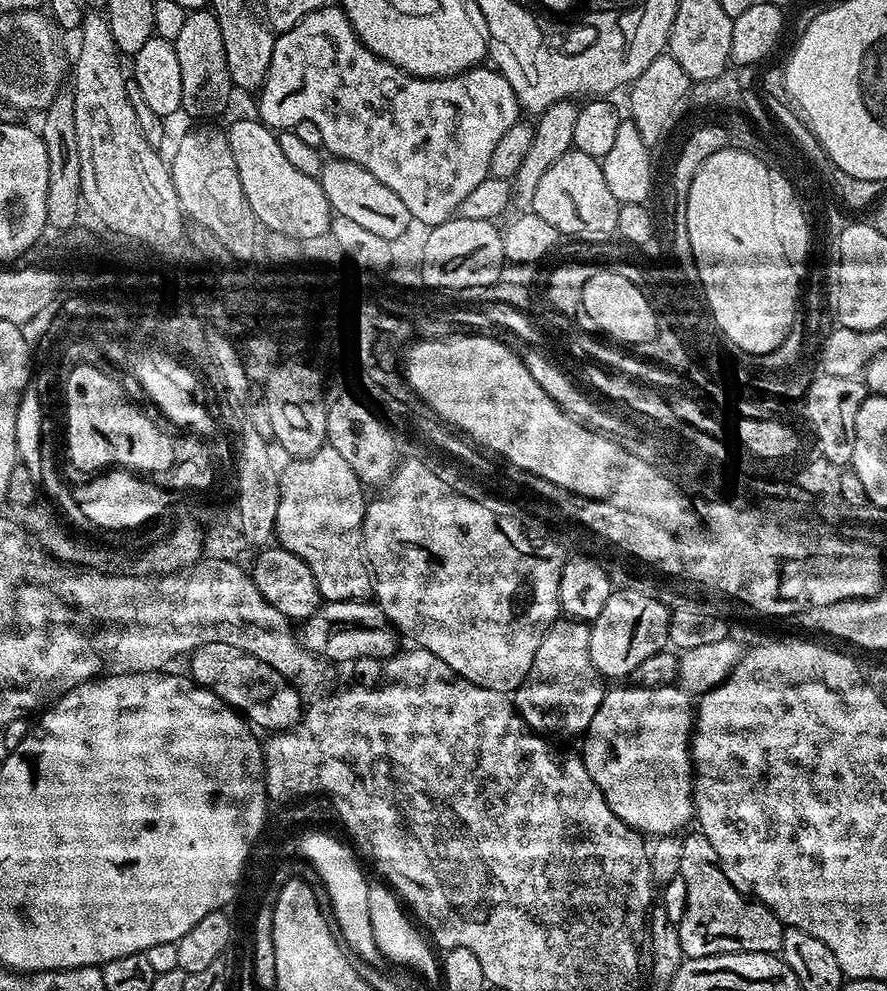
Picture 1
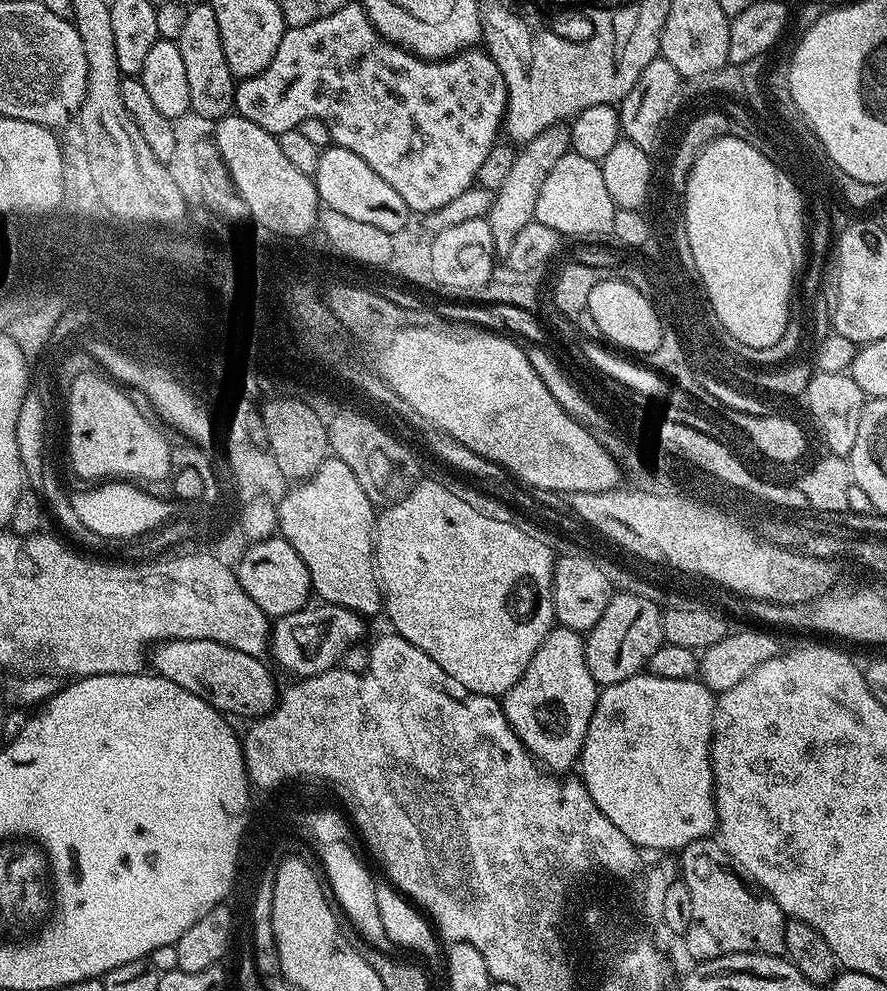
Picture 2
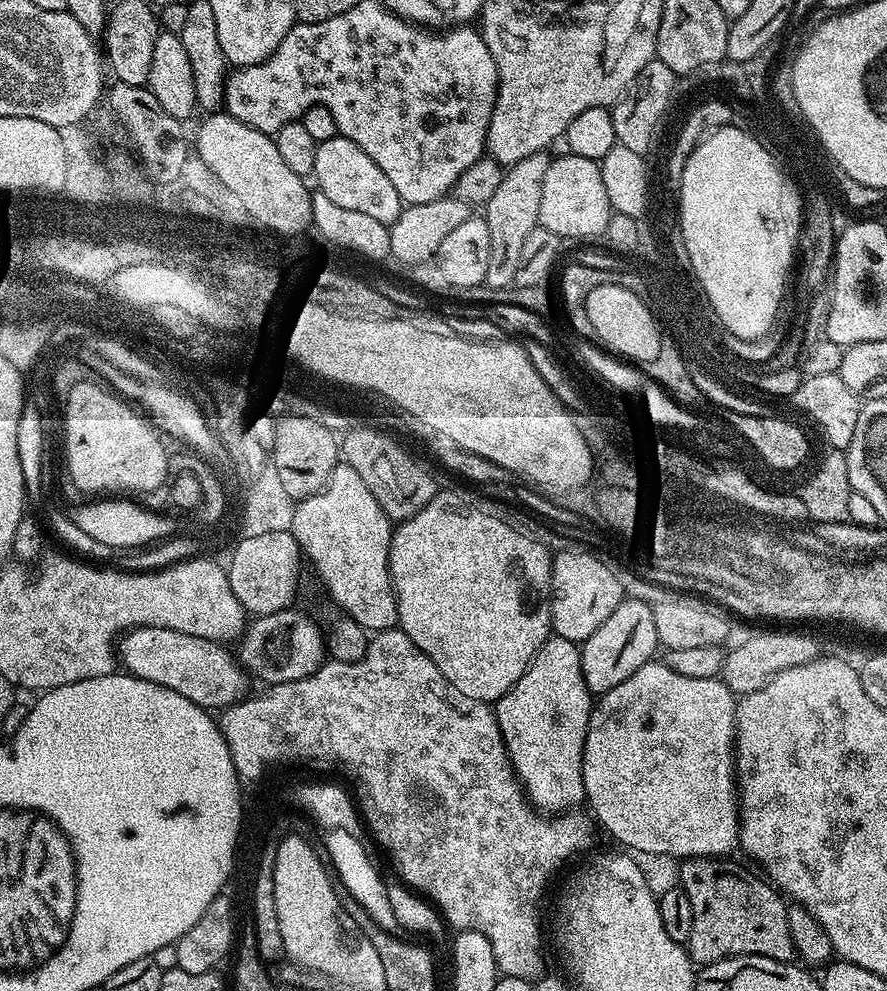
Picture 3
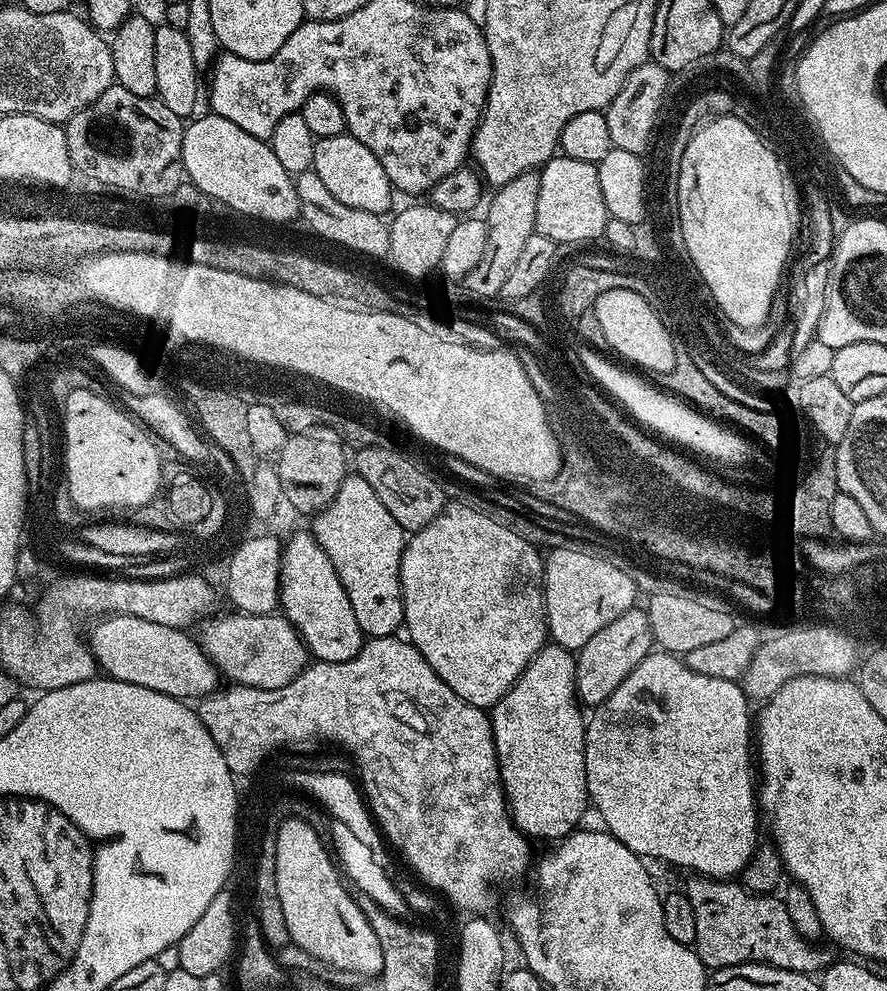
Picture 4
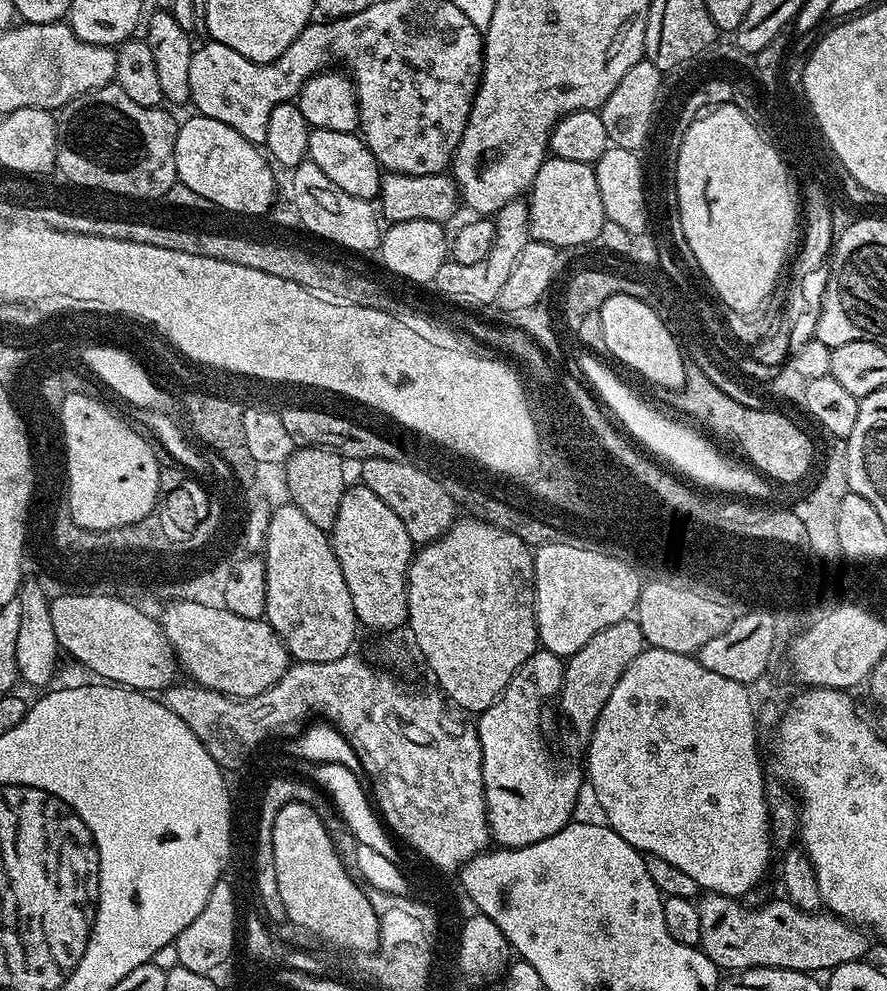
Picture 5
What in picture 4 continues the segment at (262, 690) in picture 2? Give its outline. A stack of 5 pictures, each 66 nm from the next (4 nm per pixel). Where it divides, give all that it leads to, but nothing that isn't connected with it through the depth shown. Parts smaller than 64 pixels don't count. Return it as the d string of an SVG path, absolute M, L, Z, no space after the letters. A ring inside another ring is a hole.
M115 614L105 615L93 624L96 625L92 628L92 640L90 636L92 656L113 680L146 686L146 690L158 690L158 694L185 702L208 696L221 687L222 677L212 659L183 628L158 626L158 622L146 622L146 618Z

